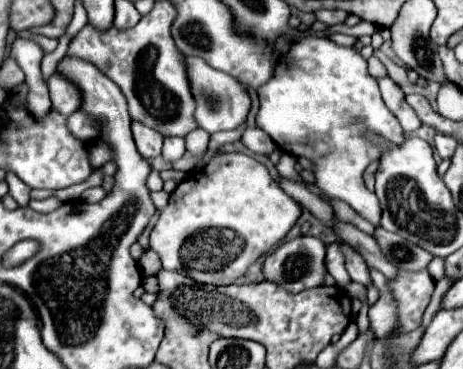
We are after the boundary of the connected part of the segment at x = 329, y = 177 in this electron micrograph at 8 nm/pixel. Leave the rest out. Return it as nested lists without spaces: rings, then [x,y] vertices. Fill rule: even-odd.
[[[324,37],[298,39],[278,63],[274,77],[258,89],[258,97],[260,109],[256,125],[278,143],[278,149],[296,157],[308,157],[314,163],[316,185],[320,191],[326,189],[326,195],[346,201],[358,215],[378,225],[380,203],[374,191],[364,187],[362,175],[372,161],[380,159],[384,149],[366,135],[376,133],[388,143],[400,145],[404,143],[404,131],[392,111],[384,105],[378,83],[368,73],[366,59],[356,49],[340,47]],[[294,57],[314,59],[318,69],[312,73],[294,69]]]

